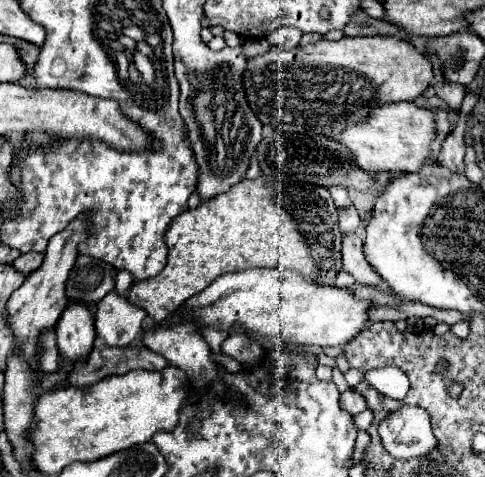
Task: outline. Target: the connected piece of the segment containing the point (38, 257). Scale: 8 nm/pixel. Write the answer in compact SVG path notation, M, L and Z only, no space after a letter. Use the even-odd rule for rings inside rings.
M28 252L25 254L20 254L20 258L16 258L16 262L12 264L18 272L22 272L24 276L32 274L34 270L40 268L40 263L42 261L42 253Z

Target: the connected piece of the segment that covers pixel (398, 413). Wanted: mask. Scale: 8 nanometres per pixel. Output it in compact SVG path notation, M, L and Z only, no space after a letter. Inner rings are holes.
M400 406L378 424L382 446L402 460L428 456L436 448L430 420L418 406Z

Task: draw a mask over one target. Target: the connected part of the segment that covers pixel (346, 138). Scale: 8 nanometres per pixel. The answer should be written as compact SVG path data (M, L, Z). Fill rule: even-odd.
M412 102L374 106L364 122L348 124L338 136L334 136L334 140L346 146L350 160L366 172L416 172L416 168L424 166L430 156L430 144L434 140L434 112L418 108Z

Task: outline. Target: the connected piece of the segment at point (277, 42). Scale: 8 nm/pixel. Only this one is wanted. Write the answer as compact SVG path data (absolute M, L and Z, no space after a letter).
M280 26L268 36L268 42L274 46L282 46L282 48L296 48L300 44L300 38L302 38L302 32L298 28Z

